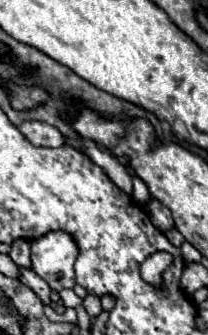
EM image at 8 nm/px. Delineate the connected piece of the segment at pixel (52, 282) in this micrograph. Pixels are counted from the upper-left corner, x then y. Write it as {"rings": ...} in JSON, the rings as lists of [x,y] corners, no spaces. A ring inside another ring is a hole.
{"rings":[[[48,232],[32,242],[32,268],[52,290],[74,288],[74,262],[78,246],[66,232]]]}

